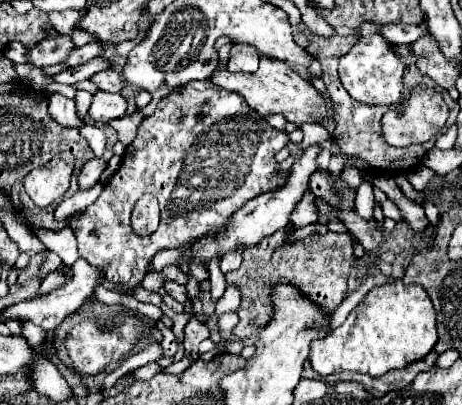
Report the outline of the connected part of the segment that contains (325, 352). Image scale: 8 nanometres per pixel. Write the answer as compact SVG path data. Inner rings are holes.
M384 283L374 287L348 319L324 339L312 341L310 363L318 375L332 375L340 371L366 373L380 377L390 369L402 369L412 361L426 357L438 341L434 305L422 285Z

